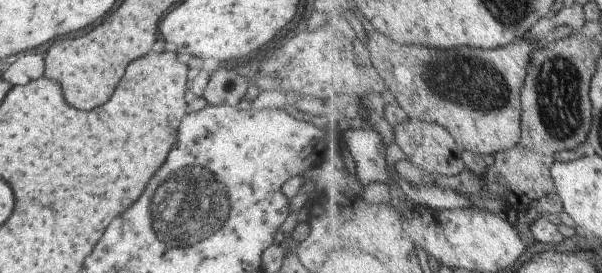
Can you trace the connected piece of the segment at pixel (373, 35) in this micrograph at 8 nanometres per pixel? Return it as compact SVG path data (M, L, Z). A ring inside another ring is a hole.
M359 26L358 31L366 60L387 81L396 104L409 119L443 125L464 151L495 156L518 145L522 137L521 93L532 52L542 42L530 44L519 39L503 48L436 51L432 47L395 42L378 29Z

